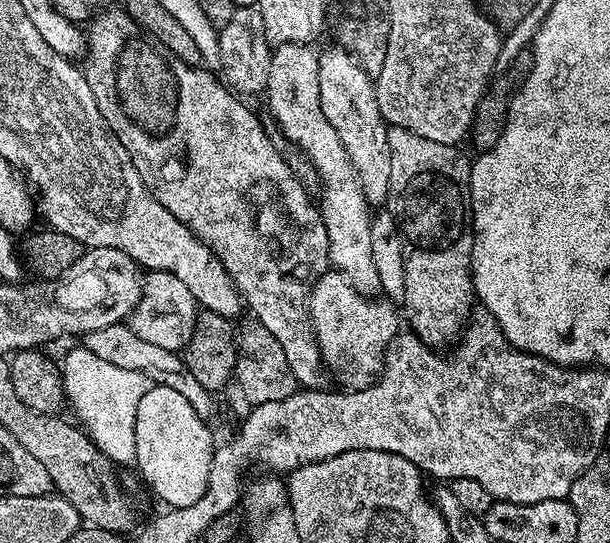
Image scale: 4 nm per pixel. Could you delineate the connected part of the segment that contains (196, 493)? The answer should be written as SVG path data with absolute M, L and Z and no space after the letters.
M152 385L141 396L137 404L137 424L135 440L137 456L135 466L147 486L168 507L178 508L197 504L209 484L211 461L217 449L211 443L211 430L208 423L181 396L181 392L173 392L173 388Z

